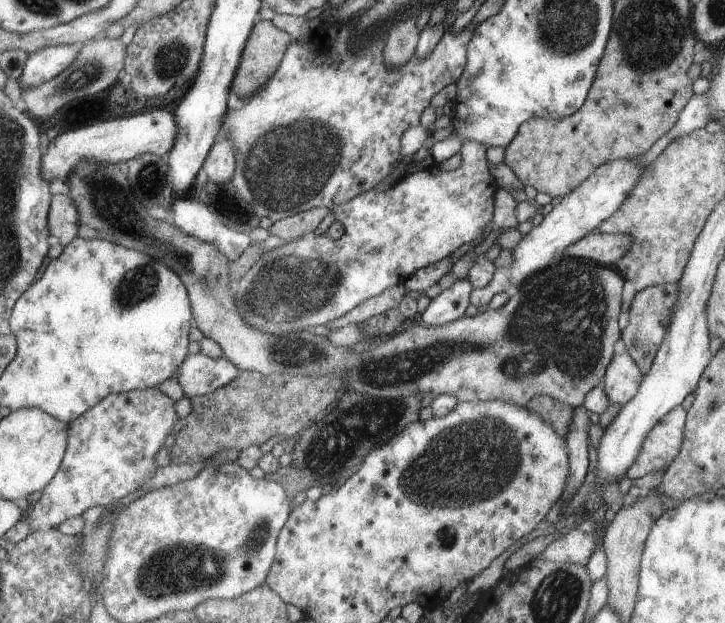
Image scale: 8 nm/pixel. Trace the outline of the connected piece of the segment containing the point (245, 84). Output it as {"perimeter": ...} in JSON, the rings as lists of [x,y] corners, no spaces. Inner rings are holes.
{"perimeter":[[[258,19],[255,28],[252,29],[251,38],[244,49],[239,69],[236,70],[231,91],[241,99],[247,100],[262,89],[278,72],[279,66],[283,62],[283,57],[286,56],[286,50],[290,48],[293,40],[291,34],[280,30],[272,21]]]}

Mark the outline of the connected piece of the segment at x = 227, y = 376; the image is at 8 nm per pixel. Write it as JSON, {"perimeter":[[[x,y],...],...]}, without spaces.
{"perimeter":[[[201,352],[188,356],[179,371],[176,380],[183,394],[192,398],[214,393],[240,374],[239,367],[231,360],[210,358]]]}

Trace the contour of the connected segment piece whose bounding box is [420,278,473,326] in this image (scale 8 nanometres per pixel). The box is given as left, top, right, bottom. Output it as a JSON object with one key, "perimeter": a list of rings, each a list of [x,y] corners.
{"perimeter":[[[467,278],[456,280],[452,288],[443,290],[441,294],[438,294],[438,296],[430,301],[428,308],[424,312],[421,312],[421,324],[424,326],[444,326],[444,324],[450,324],[450,322],[464,317],[466,308],[471,304],[470,293],[472,289],[473,286],[468,282]]]}

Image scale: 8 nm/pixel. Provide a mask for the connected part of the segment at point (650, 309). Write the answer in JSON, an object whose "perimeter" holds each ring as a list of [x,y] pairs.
{"perimeter":[[[678,283],[654,285],[644,289],[635,290],[635,298],[631,304],[628,325],[623,330],[621,338],[627,344],[627,350],[634,362],[643,374],[651,368],[653,359],[666,336],[666,330],[670,326],[672,308],[676,304],[676,294],[678,294]]]}

